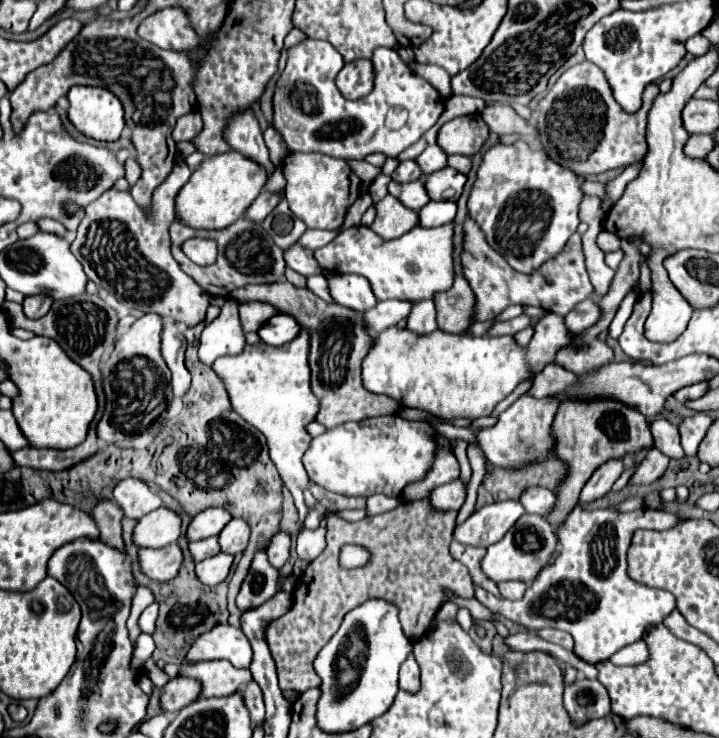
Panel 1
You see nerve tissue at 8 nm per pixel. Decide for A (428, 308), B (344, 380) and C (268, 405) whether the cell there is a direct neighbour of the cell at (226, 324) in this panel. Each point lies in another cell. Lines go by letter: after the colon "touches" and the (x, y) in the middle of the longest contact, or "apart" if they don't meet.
A: apart
B: touches (235, 298)
C: touches (229, 355)

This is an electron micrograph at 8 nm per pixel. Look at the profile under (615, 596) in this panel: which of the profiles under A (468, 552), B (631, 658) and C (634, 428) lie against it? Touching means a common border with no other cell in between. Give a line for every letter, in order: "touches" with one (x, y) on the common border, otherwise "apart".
A: touches (488, 591)
B: touches (622, 648)
C: touches (567, 517)

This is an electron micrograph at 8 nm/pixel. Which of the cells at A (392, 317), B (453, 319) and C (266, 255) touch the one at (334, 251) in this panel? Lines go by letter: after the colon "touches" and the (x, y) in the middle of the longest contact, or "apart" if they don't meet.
A: touches (397, 298)
B: touches (446, 288)
C: apart

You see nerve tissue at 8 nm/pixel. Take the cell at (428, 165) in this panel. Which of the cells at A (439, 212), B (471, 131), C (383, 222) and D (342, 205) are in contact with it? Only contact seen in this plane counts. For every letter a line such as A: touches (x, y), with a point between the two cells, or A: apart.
A: apart
B: touches (441, 149)
C: apart
D: apart

